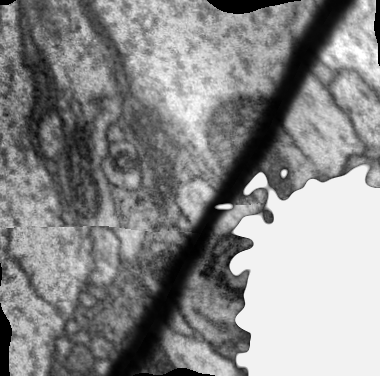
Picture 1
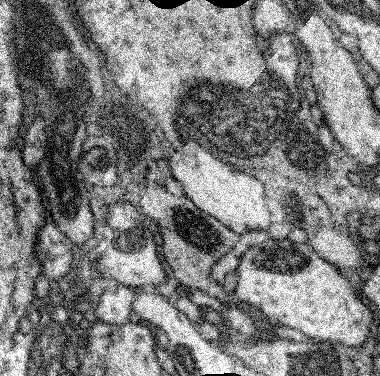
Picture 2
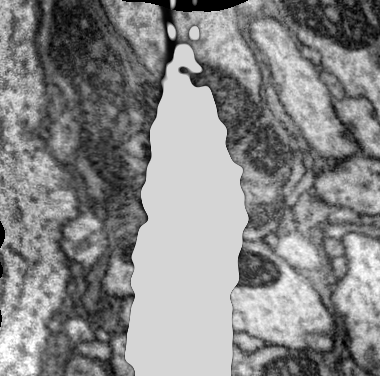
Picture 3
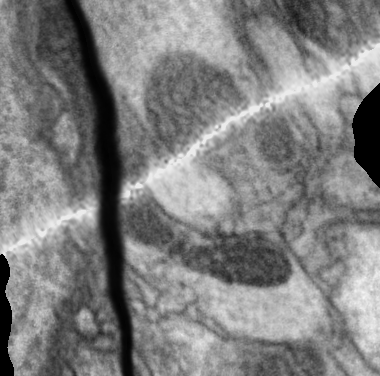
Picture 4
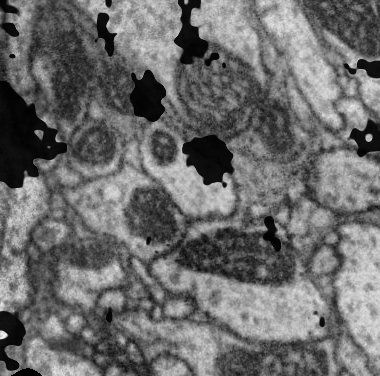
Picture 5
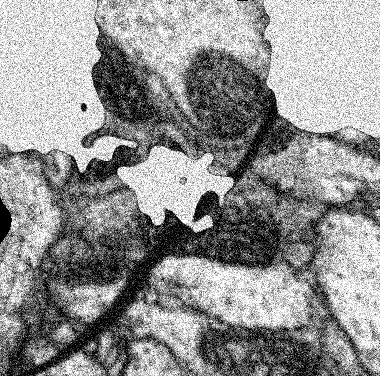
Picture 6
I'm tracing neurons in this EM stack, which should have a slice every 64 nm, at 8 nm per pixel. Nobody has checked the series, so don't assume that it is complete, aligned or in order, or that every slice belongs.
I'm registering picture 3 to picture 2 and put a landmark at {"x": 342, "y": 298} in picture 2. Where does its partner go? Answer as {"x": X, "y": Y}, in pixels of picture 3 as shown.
{"x": 317, "y": 309}

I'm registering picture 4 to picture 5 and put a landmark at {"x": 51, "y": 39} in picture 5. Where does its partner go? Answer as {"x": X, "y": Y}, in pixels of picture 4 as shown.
{"x": 60, "y": 40}

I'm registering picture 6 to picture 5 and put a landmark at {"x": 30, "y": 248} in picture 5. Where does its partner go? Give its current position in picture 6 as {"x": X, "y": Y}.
{"x": 48, "y": 265}

